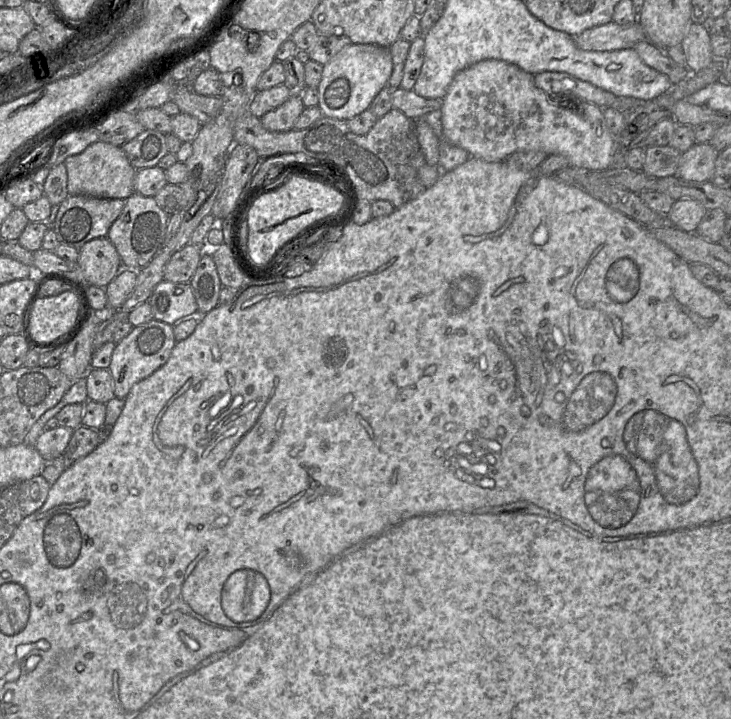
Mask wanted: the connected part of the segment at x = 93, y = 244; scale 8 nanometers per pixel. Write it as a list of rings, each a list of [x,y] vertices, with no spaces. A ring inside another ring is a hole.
[[[107,237],[95,238],[88,241],[79,249],[78,265],[83,271],[84,282],[105,288],[123,268],[121,258]]]

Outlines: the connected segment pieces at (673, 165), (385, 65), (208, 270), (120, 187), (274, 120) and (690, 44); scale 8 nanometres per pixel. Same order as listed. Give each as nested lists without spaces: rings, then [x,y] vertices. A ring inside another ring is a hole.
[[[649,146],[645,149],[642,171],[650,177],[663,178],[677,174],[682,153],[669,146]]]
[[[351,43],[323,65],[317,87],[318,107],[326,117],[349,120],[369,109],[376,95],[388,85],[392,70],[389,48]]]
[[[210,250],[203,253],[189,284],[196,299],[198,315],[205,315],[219,305],[222,283]]]
[[[97,141],[89,145],[83,152],[67,157],[64,164],[67,170],[69,195],[125,200],[135,193],[134,177],[137,170],[131,165],[121,147]]]
[[[294,91],[286,102],[264,114],[260,121],[264,128],[269,131],[289,131],[294,129],[294,124],[304,108],[300,91]]]
[[[702,24],[690,25],[681,47],[686,57],[686,67],[691,71],[698,72],[715,61],[710,36]]]

